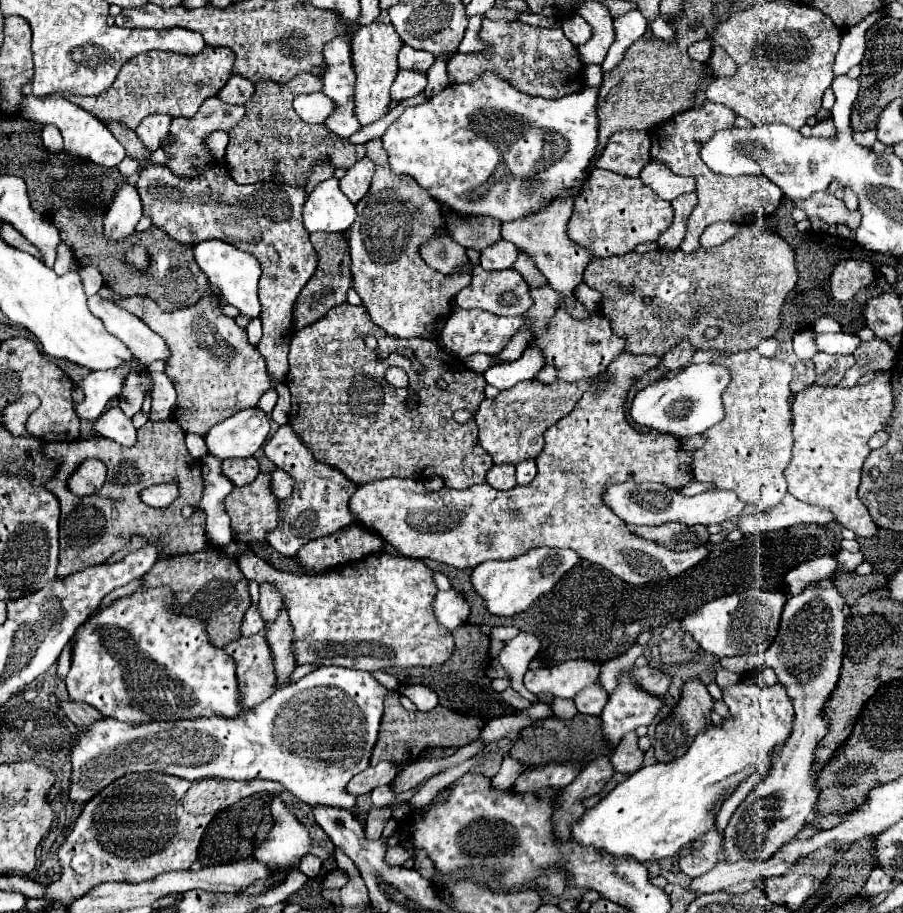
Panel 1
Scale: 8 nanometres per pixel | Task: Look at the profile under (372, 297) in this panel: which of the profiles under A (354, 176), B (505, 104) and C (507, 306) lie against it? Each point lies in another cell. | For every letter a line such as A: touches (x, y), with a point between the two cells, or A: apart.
A: touches (371, 179)
B: touches (407, 176)
C: touches (463, 288)

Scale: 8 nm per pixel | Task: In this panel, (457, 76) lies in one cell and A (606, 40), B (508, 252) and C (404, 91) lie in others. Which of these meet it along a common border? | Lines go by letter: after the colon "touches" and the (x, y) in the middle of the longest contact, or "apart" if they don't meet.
A: touches (578, 58)
B: apart
C: apart

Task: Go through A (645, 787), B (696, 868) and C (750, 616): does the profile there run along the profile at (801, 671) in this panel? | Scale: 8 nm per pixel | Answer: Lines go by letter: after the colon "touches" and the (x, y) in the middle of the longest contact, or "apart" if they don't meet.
A: touches (792, 705)
B: touches (721, 846)
C: touches (778, 626)

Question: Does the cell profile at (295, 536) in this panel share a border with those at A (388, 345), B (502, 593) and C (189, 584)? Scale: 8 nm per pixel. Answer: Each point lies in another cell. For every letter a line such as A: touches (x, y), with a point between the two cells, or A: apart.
A: touches (317, 459)
B: apart
C: apart

